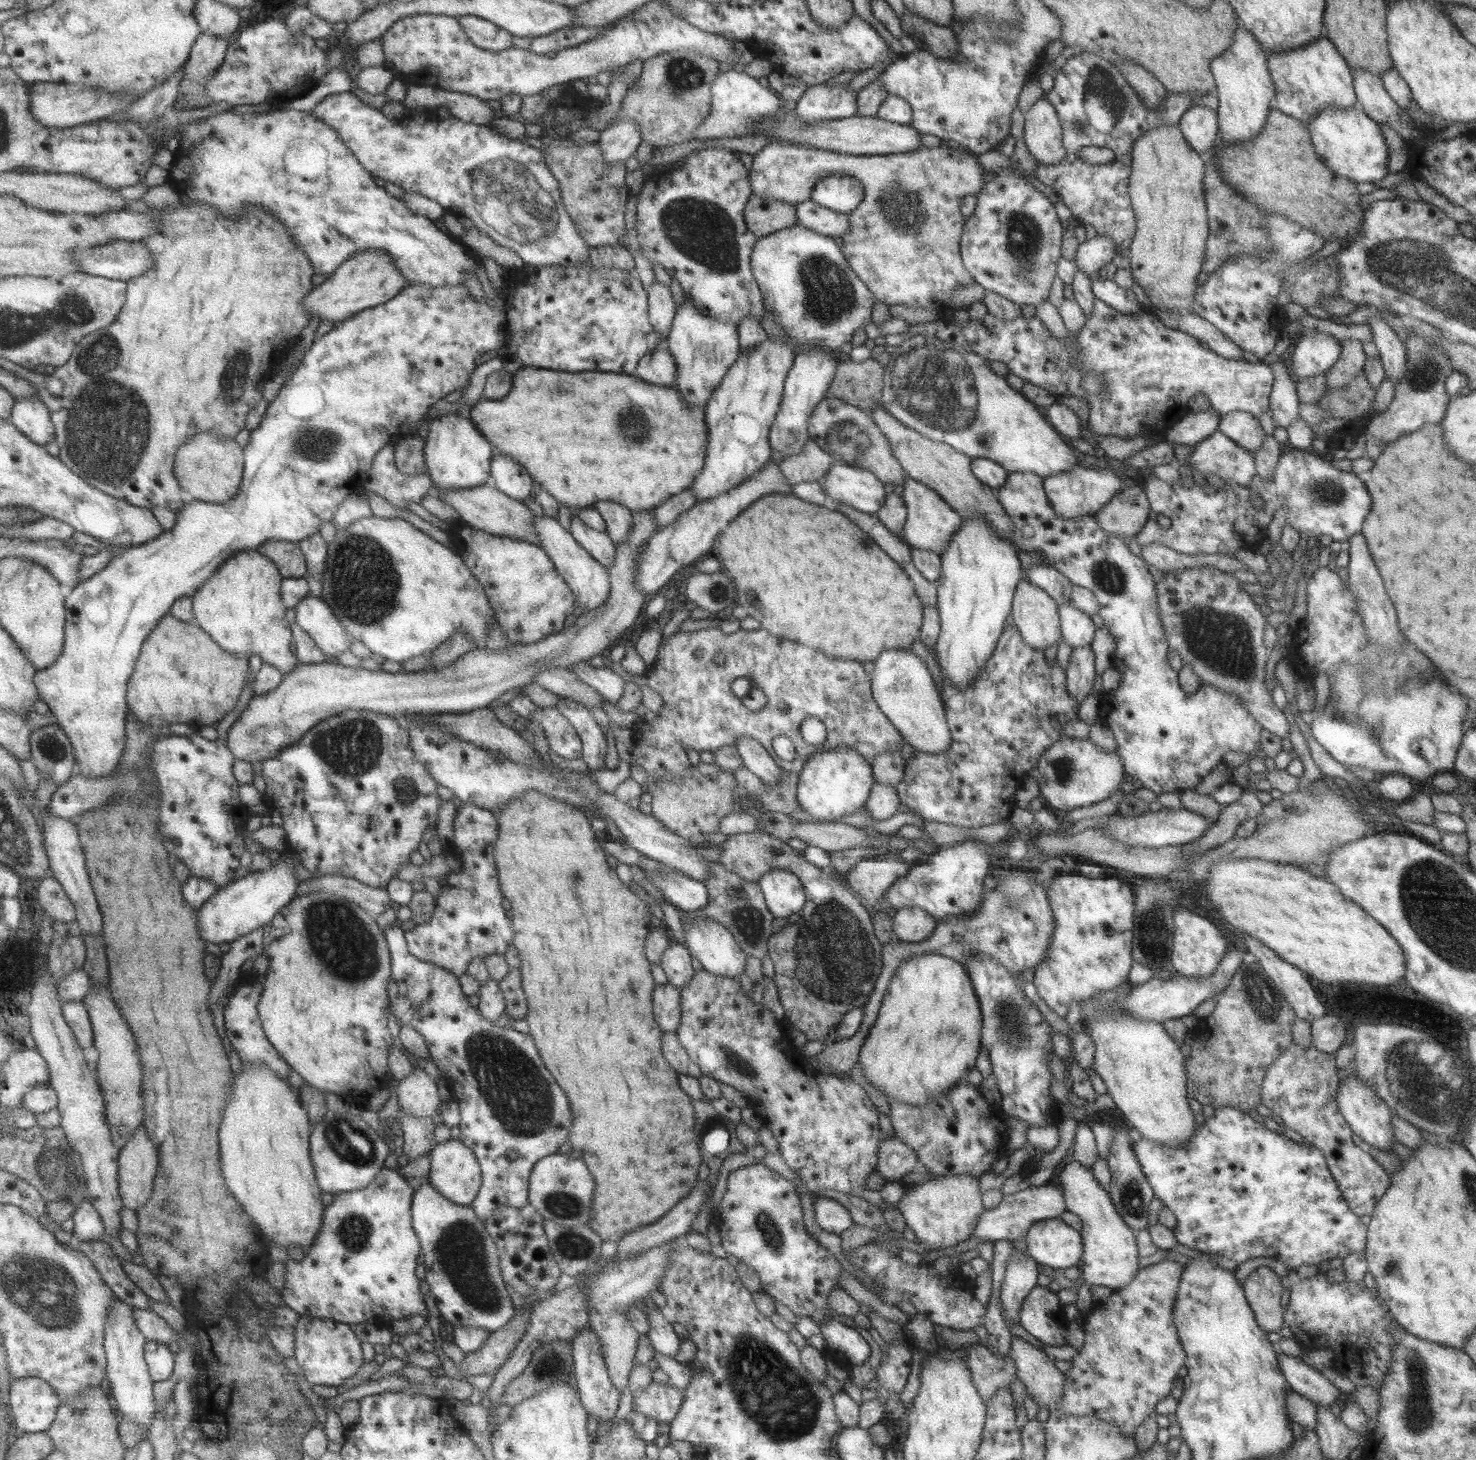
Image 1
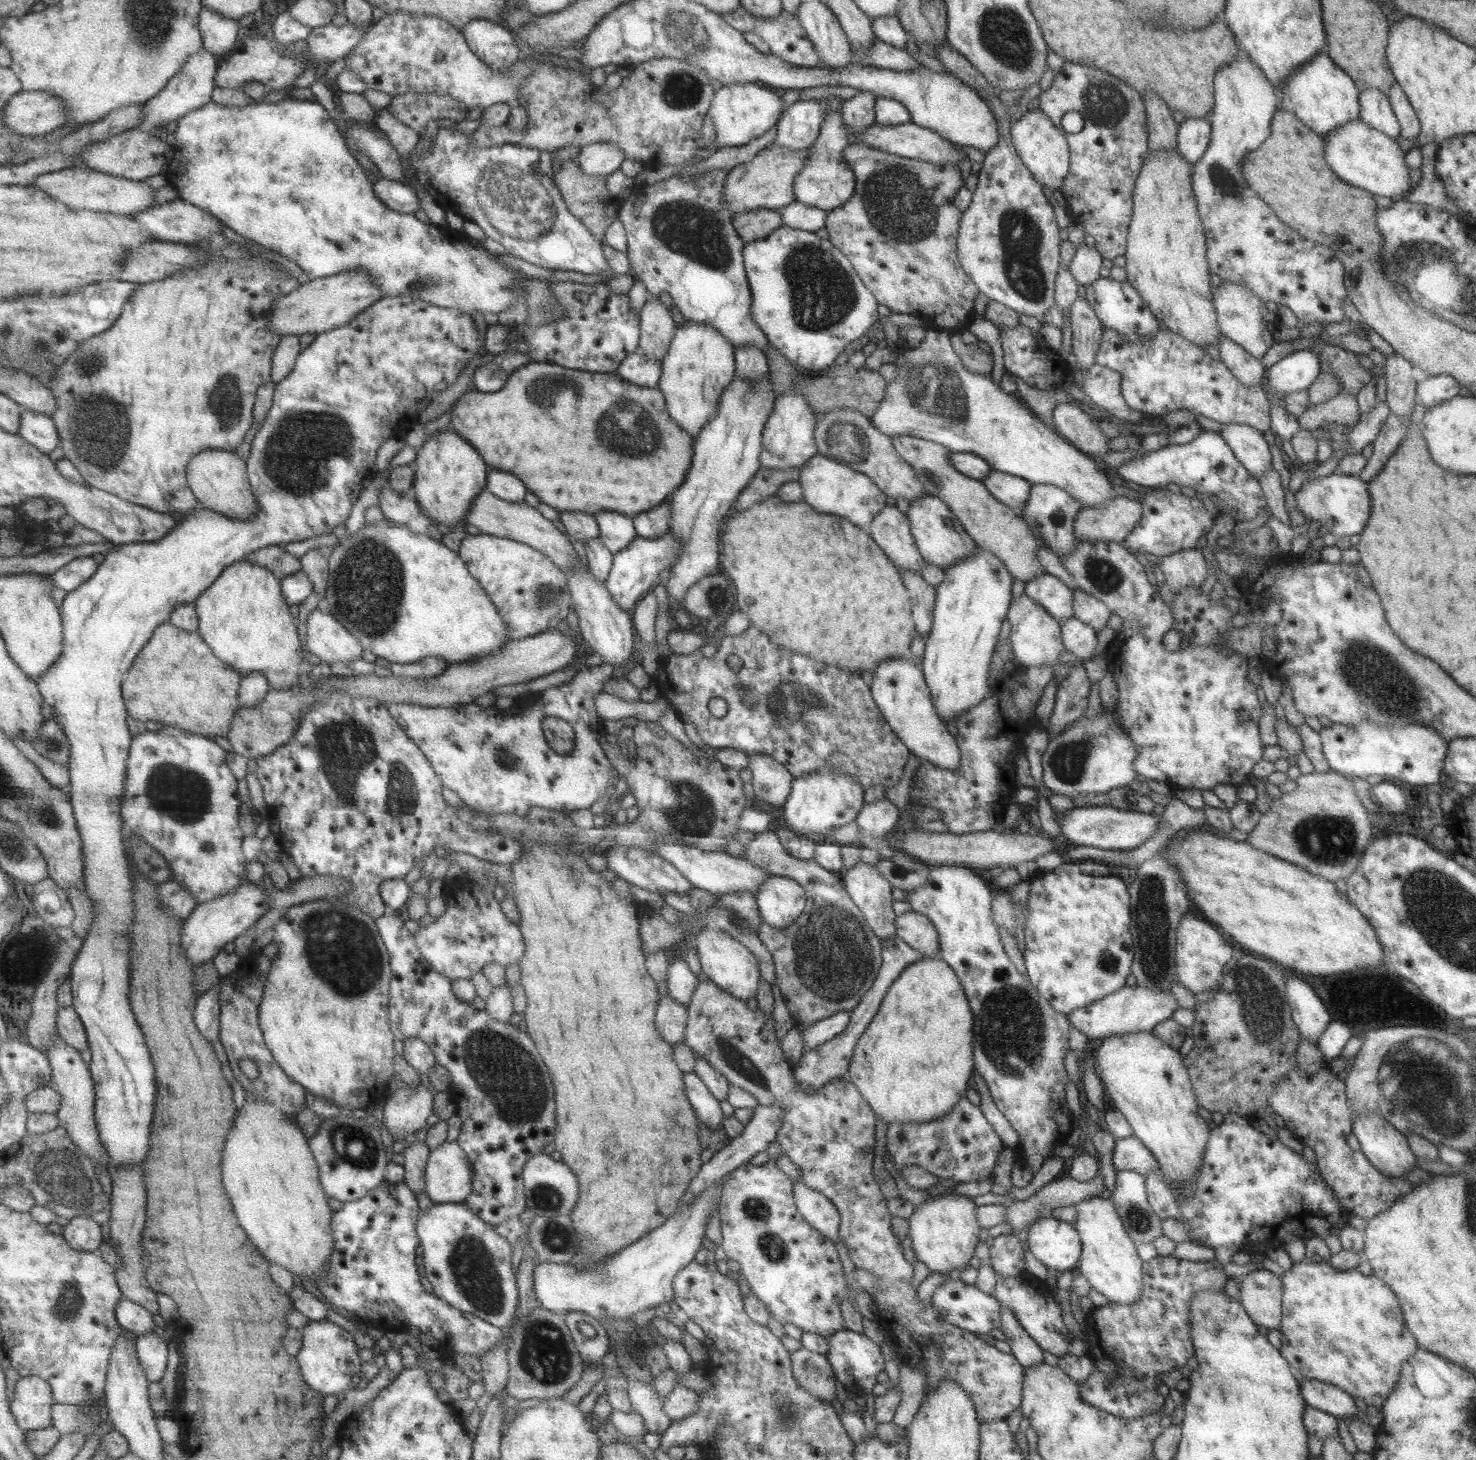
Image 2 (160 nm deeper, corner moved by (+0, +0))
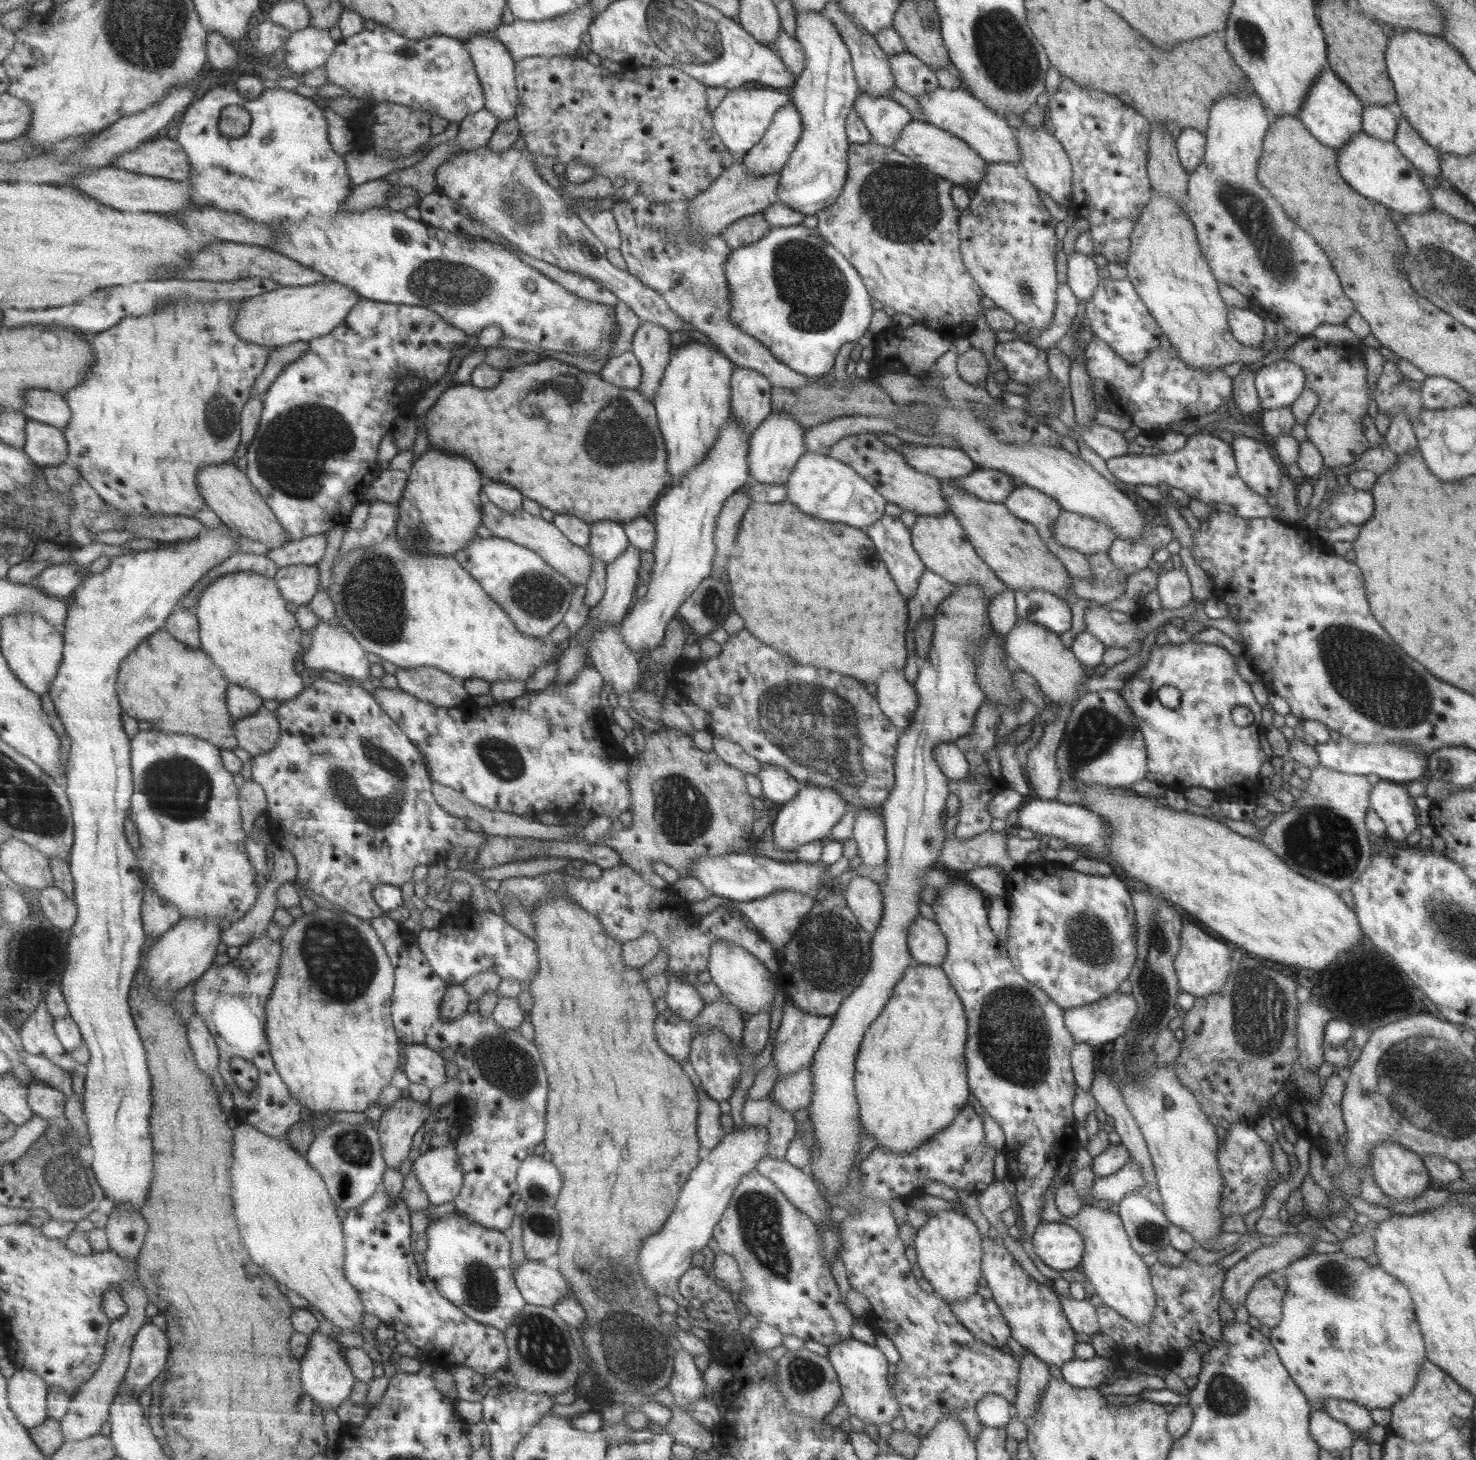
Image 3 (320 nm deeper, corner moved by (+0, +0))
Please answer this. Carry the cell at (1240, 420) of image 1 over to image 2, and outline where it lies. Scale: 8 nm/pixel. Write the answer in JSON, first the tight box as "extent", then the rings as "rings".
{"extent":[1219,424,1272,479],"rings":[[[1223,424],[1219,436],[1253,479],[1259,479],[1272,468],[1269,445],[1261,431],[1244,424]]]}

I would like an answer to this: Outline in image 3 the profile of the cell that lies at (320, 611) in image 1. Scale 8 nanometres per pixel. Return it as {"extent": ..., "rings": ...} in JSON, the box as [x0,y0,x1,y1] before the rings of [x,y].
{"extent":[301,619,371,682],"rings":[[[322,619],[311,630],[312,641],[308,652],[302,657],[301,664],[312,671],[329,670],[344,675],[350,682],[363,682],[371,678],[371,662],[367,659],[368,650],[340,624],[325,622]]]}

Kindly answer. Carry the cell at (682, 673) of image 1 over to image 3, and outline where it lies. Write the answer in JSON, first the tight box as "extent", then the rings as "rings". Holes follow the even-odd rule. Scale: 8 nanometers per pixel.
{"extent":[668,628,902,809],"rings":[[[744,628],[727,637],[725,643],[720,645],[718,656],[710,656],[693,668],[676,667],[668,685],[682,699],[693,702],[709,714],[710,734],[735,742],[761,765],[780,766],[800,783],[830,788],[847,804],[861,804],[862,809],[878,808],[888,797],[894,781],[895,746],[902,730],[895,728],[882,714],[875,697],[866,692],[864,683],[837,672],[817,672],[811,666],[795,664],[791,658],[763,644]],[[718,695],[729,699],[727,707],[718,704]]]}

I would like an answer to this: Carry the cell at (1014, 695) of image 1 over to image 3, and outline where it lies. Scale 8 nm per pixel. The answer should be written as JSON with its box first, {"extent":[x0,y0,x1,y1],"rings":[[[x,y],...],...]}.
{"extent":[947,749,1008,840],"rings":[[[994,749],[985,752],[985,755],[979,755],[975,751],[969,751],[964,754],[968,764],[966,777],[961,780],[947,779],[949,792],[959,797],[960,805],[956,816],[958,818],[957,826],[953,836],[957,840],[969,840],[978,834],[990,830],[991,815],[987,813],[985,805],[993,798],[994,794],[1008,788],[1008,784],[1003,780],[1000,773],[1000,763],[998,753]]]}

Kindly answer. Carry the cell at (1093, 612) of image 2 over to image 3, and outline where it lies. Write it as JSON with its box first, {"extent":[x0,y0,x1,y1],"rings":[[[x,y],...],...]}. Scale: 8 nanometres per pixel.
{"extent":[1084,606,1169,648],"rings":[[[1086,606],[1087,611],[1084,613],[1084,624],[1085,630],[1092,634],[1101,644],[1105,647],[1109,646],[1111,648],[1123,648],[1130,642],[1137,640],[1138,638],[1143,639],[1148,632],[1151,632],[1155,626],[1160,626],[1167,622],[1167,616],[1169,612],[1164,609],[1157,610],[1157,612],[1147,612],[1142,614],[1140,617],[1133,617],[1126,622],[1115,622],[1109,617],[1109,609],[1095,606]]]}

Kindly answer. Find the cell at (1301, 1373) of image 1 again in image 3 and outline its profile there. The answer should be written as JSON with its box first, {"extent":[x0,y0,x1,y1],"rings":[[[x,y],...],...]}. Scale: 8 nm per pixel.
{"extent":[1322,1398,1374,1439],"rings":[[[1326,1398],[1322,1404],[1322,1410],[1331,1418],[1342,1422],[1352,1430],[1357,1437],[1368,1439],[1369,1429],[1374,1425],[1369,1411],[1354,1402],[1343,1401],[1338,1398]]]}

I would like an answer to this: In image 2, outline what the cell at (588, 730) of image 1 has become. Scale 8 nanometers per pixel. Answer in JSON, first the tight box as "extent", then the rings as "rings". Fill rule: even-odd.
{"extent":[386,663,619,817],"rings":[[[605,663],[582,666],[574,672],[569,682],[547,688],[543,692],[528,693],[507,709],[502,709],[500,705],[483,708],[471,702],[466,708],[429,708],[403,702],[391,702],[386,706],[405,732],[424,751],[444,786],[458,792],[472,810],[479,810],[485,815],[513,814],[525,817],[533,806],[561,812],[589,809],[619,778],[599,746],[598,741],[603,736],[603,720],[593,706],[593,695],[602,692],[605,680],[612,678],[613,669],[614,667]],[[546,717],[565,720],[573,728],[576,738],[573,750],[559,755],[548,746],[542,726]]]}

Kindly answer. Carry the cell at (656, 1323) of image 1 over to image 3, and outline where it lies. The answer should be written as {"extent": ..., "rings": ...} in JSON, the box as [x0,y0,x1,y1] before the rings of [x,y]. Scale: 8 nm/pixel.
{"extent":[668,1349,704,1410],"rings":[[[683,1349],[674,1354],[671,1380],[668,1382],[673,1402],[681,1410],[686,1410],[694,1400],[704,1398],[703,1378],[699,1361]]]}

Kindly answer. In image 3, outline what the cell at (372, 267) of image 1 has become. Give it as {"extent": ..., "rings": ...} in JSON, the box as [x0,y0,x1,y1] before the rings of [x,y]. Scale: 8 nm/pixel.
{"extent":[235,279,363,348],"rings":[[[332,279],[311,286],[280,286],[277,290],[246,299],[245,306],[240,312],[241,318],[236,318],[235,328],[241,339],[257,345],[275,348],[275,346],[285,346],[297,341],[309,344],[314,339],[332,334],[333,330],[336,330],[349,316],[352,308],[359,304],[361,297],[363,296],[353,290],[352,287],[345,286]]]}

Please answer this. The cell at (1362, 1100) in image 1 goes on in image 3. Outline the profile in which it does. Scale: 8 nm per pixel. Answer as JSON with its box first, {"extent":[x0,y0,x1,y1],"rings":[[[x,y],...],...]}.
{"extent":[1369,1142,1430,1203],"rings":[[[1379,1142],[1377,1146],[1374,1146],[1370,1152],[1369,1164],[1373,1170],[1375,1185],[1387,1199],[1391,1199],[1395,1203],[1411,1201],[1421,1195],[1425,1189],[1430,1188],[1430,1177],[1421,1157],[1413,1151],[1399,1146],[1396,1142]]]}

